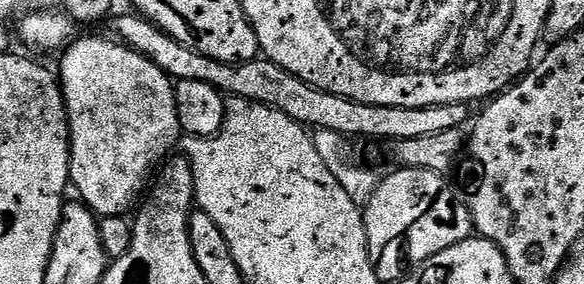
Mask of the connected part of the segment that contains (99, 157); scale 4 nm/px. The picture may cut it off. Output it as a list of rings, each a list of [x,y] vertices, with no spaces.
[[[77,37],[63,51],[64,59],[58,69],[64,107],[68,110],[68,141],[72,151],[68,176],[74,190],[80,193],[79,201],[100,218],[127,215],[127,210],[131,211],[145,193],[154,171],[175,151],[172,150],[175,146],[177,149],[182,138],[173,79],[149,58],[109,38]]]

